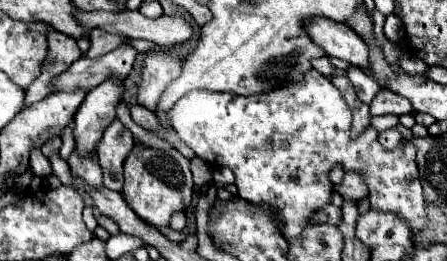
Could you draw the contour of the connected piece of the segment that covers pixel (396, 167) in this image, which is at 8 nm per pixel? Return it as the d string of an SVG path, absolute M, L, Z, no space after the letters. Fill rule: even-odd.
M309 70L301 84L287 84L283 88L255 96L193 90L177 100L177 104L169 110L169 124L201 160L233 170L237 194L243 200L261 200L275 208L283 220L283 236L287 240L297 238L311 224L311 214L329 204L329 172L335 166L341 166L345 172L359 172L363 176L365 184L369 186L367 200L371 210L399 216L413 234L425 230L429 224L415 160L417 150L413 142L401 140L395 150L385 150L379 144L379 132L373 126L367 126L359 138L351 138L351 108L345 104L341 92L331 84L331 80L317 70Z

